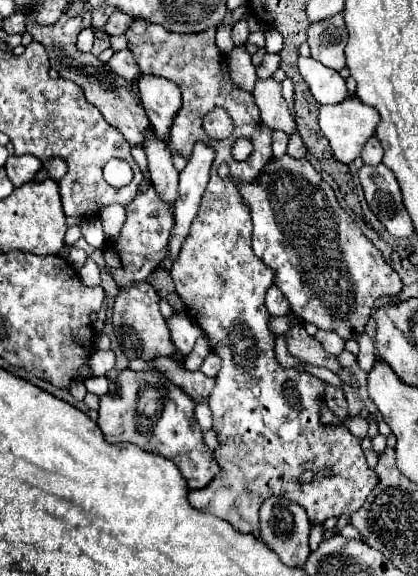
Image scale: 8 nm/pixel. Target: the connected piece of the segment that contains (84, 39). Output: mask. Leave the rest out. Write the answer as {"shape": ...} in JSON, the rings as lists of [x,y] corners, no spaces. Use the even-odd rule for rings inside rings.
{"shape":[[[86,27],[86,29],[82,29],[80,31],[80,35],[78,35],[78,49],[80,51],[90,51],[92,49],[92,41],[94,41],[94,33],[92,33],[92,29],[90,27]]]}

